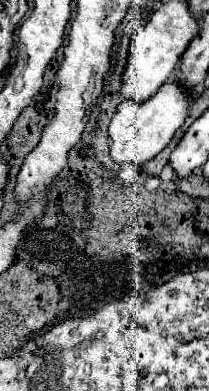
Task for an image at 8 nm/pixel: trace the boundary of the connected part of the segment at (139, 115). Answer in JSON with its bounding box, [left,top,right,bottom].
[109,79,193,165]

